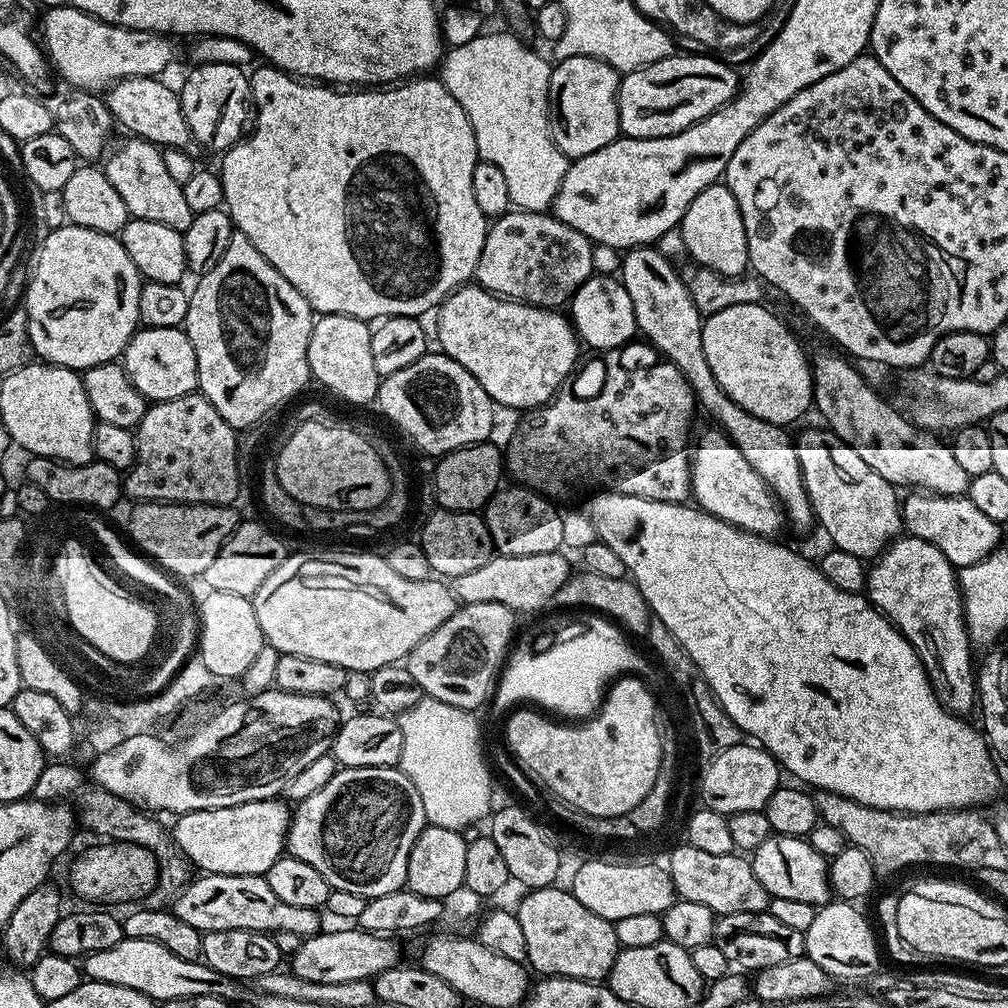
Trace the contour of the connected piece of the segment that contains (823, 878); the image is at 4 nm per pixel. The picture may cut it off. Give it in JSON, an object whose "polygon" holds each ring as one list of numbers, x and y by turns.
{"polygon":[[771,835,751,853,752,869,758,882,766,886,769,897,791,898,823,906,833,899,832,884,828,881,829,861,802,836]]}

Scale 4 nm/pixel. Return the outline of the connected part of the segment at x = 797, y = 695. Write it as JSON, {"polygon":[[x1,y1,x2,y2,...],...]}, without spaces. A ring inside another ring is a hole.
{"polygon":[[603,490,597,491,593,496,596,497,586,505,586,511,594,522,599,540,606,542,606,546,610,546,610,550,614,550,614,554,618,554,618,558,626,562,628,576,638,586,642,598,646,598,653,617,674,634,674,638,693,660,695,671,704,677,726,714,741,728,745,737,751,738,759,747,768,751,787,775,789,772,790,775,797,776,801,780,797,781,809,789,833,792,862,806,887,812,972,810,980,806,976,804,984,804,995,798,996,791,1000,788,1000,776,996,773,998,764,987,740,964,721,967,719,963,715,946,711,942,702,938,702,914,646,910,646,907,638,888,621,887,616,883,616,873,606,867,595,838,590,838,586,834,586,830,578,822,575,813,561,811,564,802,553,779,544,779,539,736,528,691,503,654,502,650,498]]}

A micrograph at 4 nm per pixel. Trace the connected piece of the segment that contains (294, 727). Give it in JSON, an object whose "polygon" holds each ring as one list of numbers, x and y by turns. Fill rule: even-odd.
{"polygon":[[269,690,241,699,226,705,181,744,163,744,156,734,144,733,105,747,108,749,98,753,92,764,91,783,102,790,110,790,110,794,118,794,118,798,128,800,141,809,156,814,181,814,279,797,305,766,329,755,336,729,342,723,342,715,329,697]]}

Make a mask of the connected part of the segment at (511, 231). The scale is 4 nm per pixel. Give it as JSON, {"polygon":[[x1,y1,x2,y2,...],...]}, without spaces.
{"polygon":[[509,210,491,221,474,277,487,292,539,308,559,309,594,274,594,245,555,214]]}

